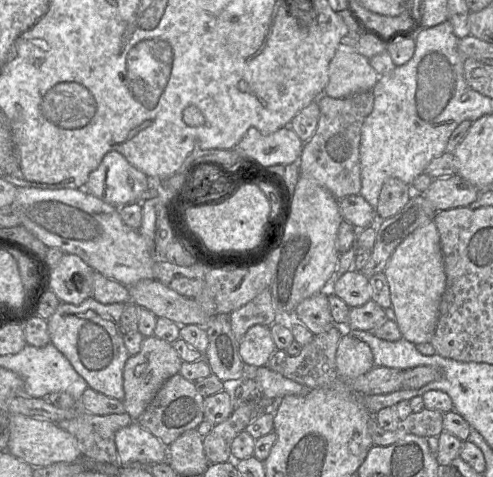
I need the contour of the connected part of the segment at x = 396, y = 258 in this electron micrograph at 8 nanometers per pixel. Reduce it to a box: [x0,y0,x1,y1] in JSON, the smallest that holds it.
[383,222,446,345]

